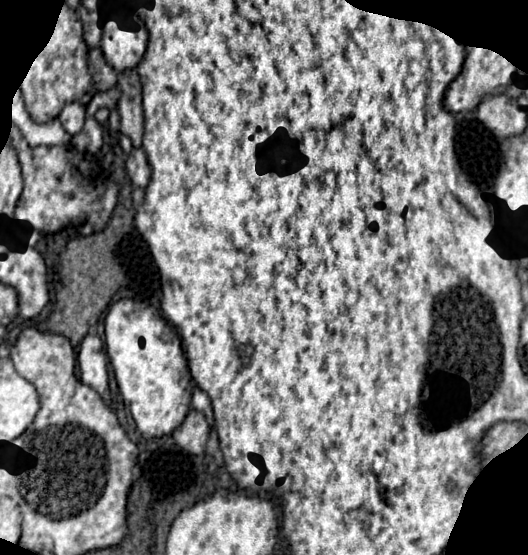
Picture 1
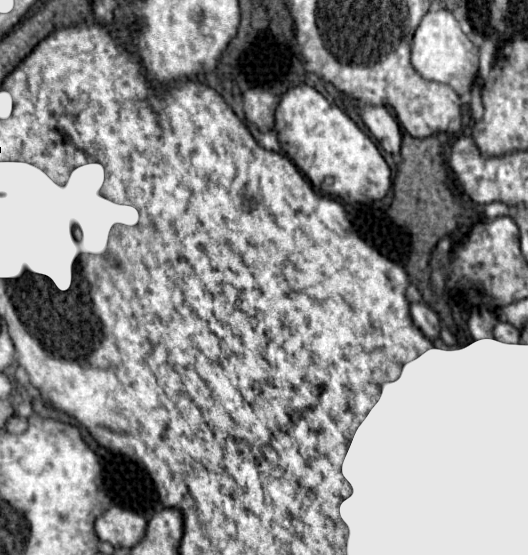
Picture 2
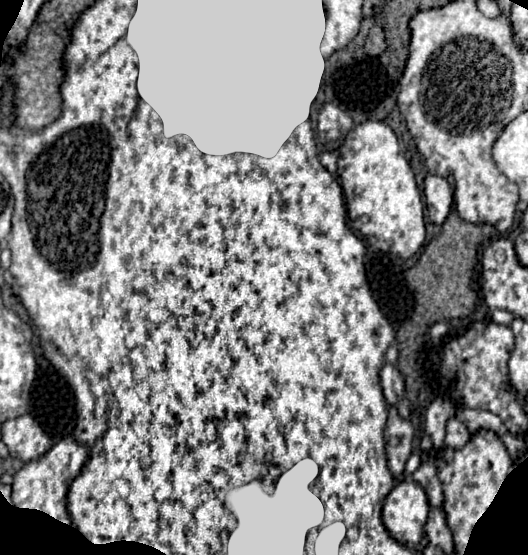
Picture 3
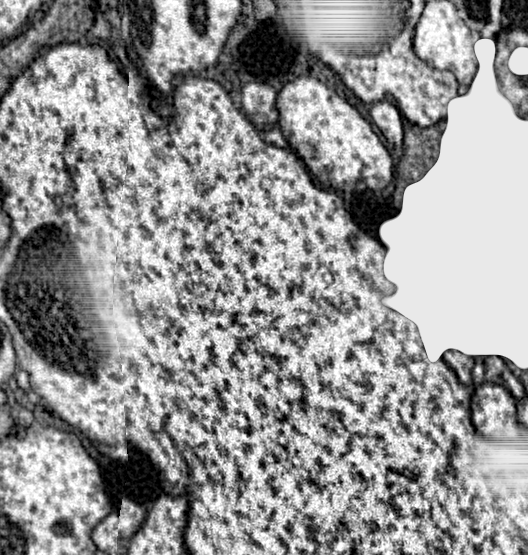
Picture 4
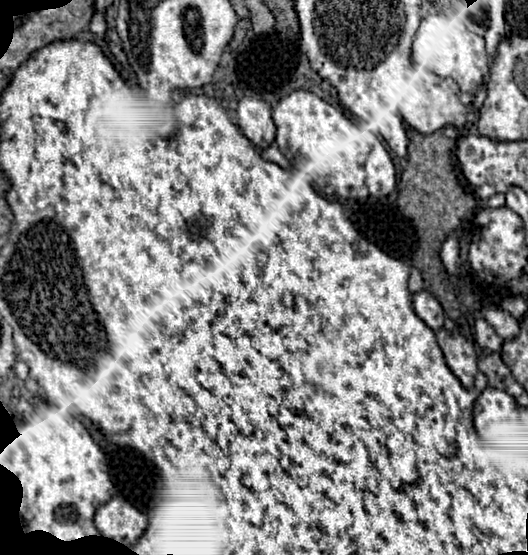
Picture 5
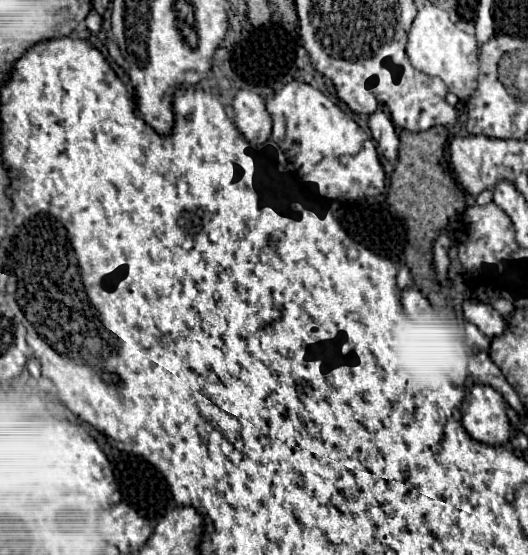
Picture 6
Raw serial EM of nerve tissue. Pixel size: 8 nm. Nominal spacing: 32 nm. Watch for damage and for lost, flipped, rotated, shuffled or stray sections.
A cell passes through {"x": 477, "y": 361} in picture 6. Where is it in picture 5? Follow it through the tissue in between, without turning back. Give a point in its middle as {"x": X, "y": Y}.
{"x": 499, "y": 376}

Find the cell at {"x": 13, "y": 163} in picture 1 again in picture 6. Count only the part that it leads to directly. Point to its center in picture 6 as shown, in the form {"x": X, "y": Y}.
{"x": 507, "y": 197}

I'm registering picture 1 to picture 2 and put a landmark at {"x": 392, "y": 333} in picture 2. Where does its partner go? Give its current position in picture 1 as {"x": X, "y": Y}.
{"x": 173, "y": 172}

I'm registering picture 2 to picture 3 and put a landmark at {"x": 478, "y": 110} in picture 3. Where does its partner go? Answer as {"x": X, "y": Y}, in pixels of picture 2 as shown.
{"x": 383, "y": 33}

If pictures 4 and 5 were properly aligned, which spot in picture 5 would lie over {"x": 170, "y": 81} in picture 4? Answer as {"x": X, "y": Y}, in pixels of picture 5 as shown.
{"x": 166, "y": 95}

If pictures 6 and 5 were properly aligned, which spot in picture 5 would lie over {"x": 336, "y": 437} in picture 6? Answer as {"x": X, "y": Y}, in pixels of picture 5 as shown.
{"x": 347, "y": 438}

